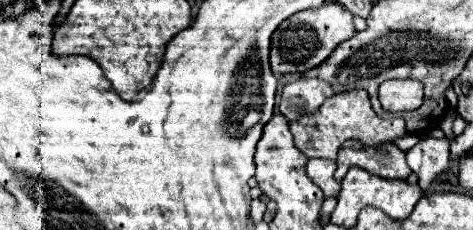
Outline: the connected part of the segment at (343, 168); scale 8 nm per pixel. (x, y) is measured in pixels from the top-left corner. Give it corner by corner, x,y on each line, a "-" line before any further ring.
346,141
344,147
338,151
336,165
336,181
342,181
352,165
358,165
372,175
388,179
406,179
412,173
406,163
406,155
394,143
366,147
360,141

